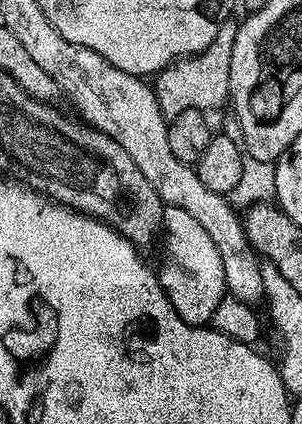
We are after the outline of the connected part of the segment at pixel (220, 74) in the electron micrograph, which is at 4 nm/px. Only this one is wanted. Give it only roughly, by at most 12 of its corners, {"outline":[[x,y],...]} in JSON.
{"outline":[[239,23],[213,45],[158,72],[164,118],[212,113],[231,93],[229,61]]}

